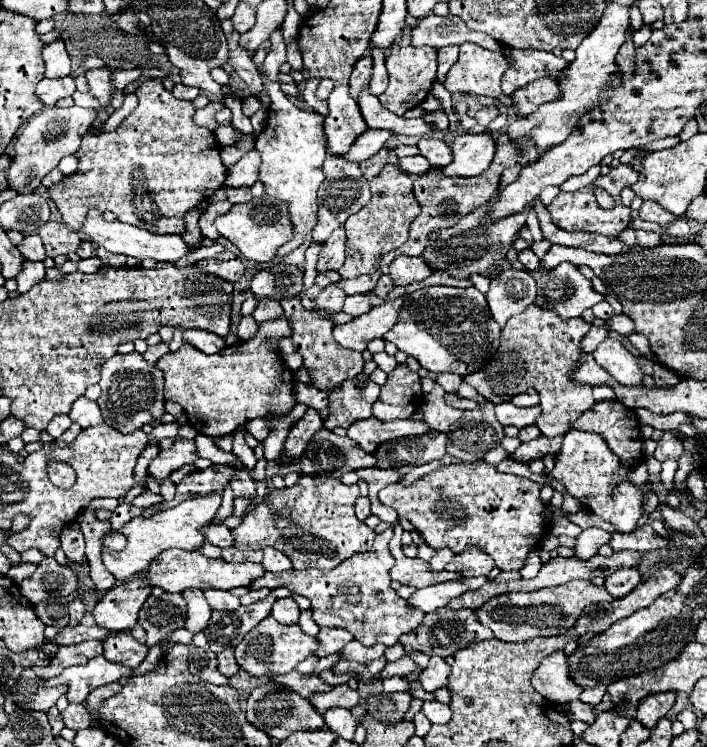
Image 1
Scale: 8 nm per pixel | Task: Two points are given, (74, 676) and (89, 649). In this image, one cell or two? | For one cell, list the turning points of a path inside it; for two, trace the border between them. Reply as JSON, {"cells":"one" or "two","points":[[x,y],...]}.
{"cells":"two","points":[[43,682],[60,675],[69,667],[83,666],[91,662],[91,659],[95,657],[104,656]]}

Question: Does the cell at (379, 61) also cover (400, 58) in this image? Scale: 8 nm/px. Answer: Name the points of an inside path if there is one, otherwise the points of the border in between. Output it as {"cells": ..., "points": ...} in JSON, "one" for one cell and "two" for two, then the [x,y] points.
{"cells":"two","points":[[378,96],[382,95],[385,92],[385,89],[387,89],[388,87],[388,73],[385,65],[385,59],[387,55]]}

